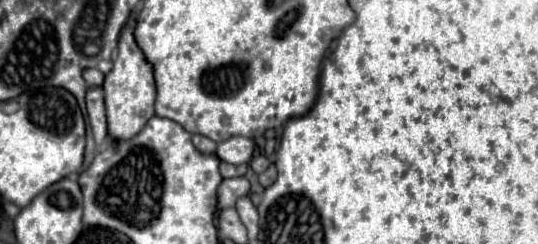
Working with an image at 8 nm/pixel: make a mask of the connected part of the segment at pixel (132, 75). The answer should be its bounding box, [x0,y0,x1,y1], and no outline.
[104,26,156,142]

